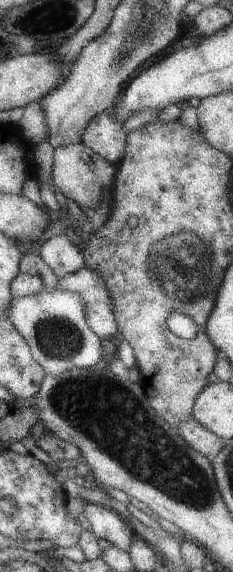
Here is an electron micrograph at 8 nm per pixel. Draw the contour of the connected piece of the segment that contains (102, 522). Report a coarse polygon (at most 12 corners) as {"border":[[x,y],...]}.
{"border":[[87,503],[83,519],[98,539],[129,552],[136,535],[109,507]]}

